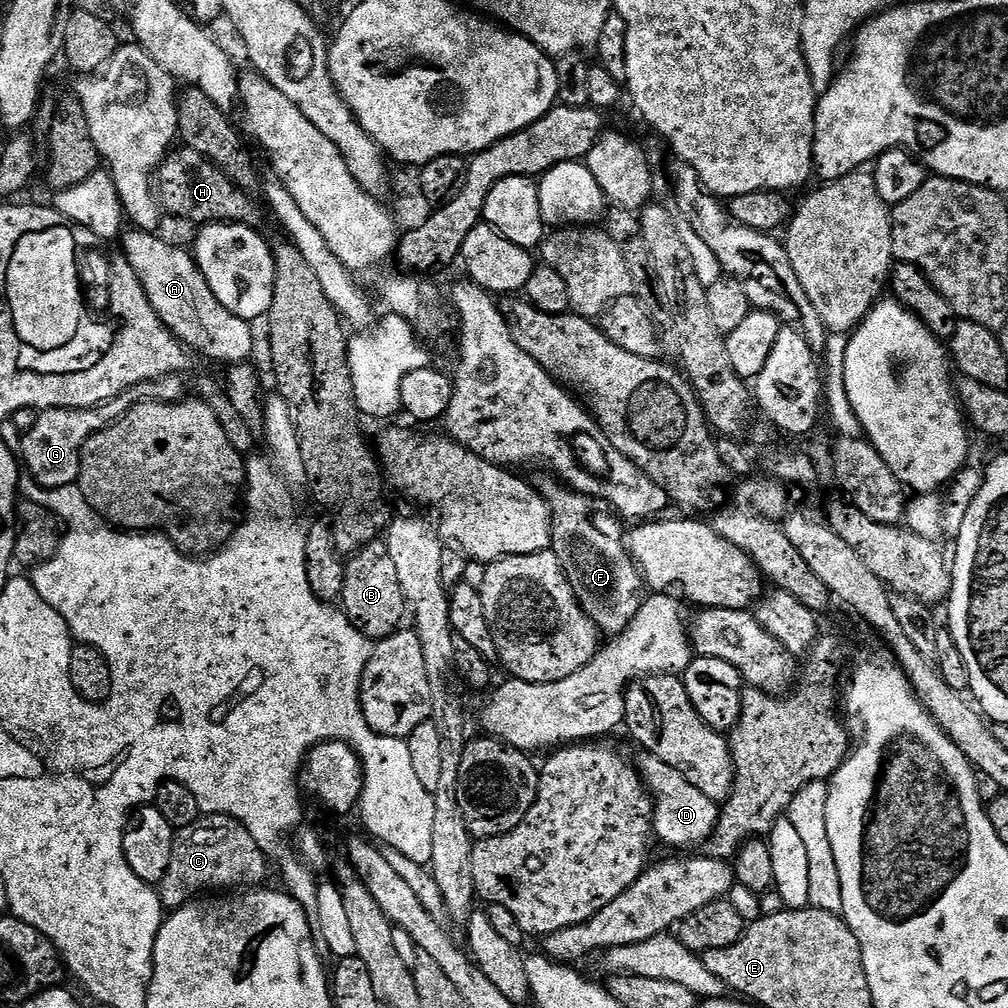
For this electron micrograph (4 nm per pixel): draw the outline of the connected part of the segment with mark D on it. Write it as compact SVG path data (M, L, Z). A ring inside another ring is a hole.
M641 755L638 771L645 788L648 789L652 802L652 831L657 841L669 844L672 848L692 848L703 846L716 829L720 817L720 808L717 801L706 798L702 790L690 786L686 778L674 766L666 766L662 758L657 756Z

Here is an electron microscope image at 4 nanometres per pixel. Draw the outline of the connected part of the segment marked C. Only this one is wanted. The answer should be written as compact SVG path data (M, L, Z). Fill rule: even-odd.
M205 815L173 835L170 866L158 885L160 901L164 903L165 909L175 910L213 890L251 890L265 883L264 875L268 872L268 864L270 865L269 857L265 856L258 842L254 842L254 838L250 838L250 834L234 818Z

